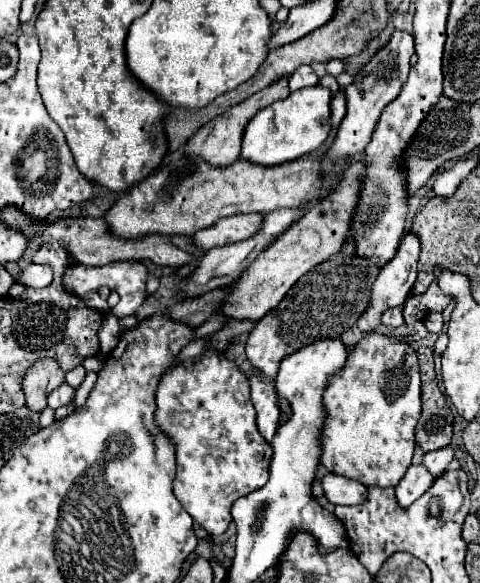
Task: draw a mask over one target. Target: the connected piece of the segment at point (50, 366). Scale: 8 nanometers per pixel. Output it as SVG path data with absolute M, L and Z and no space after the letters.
M42 359L36 361L24 377L22 389L26 393L26 405L32 411L42 411L46 407L46 397L52 389L60 387L64 383L62 367L54 359Z

